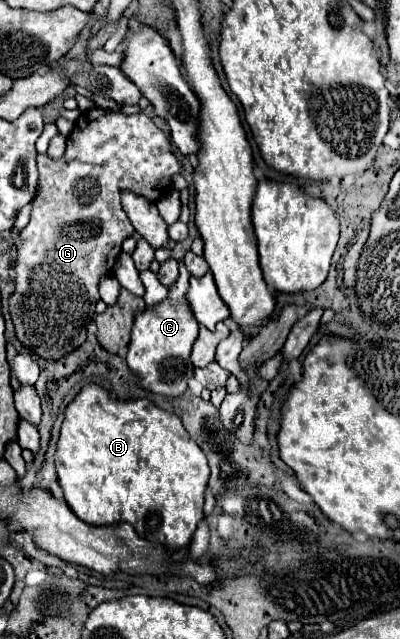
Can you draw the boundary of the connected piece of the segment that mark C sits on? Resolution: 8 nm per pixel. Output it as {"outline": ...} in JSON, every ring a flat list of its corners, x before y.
{"outline":[[181,266,177,282,169,286,169,296,135,314,133,330,131,330,131,342,127,352,127,364,129,368,139,376,141,386,149,392,161,394,161,396,179,396,187,388,187,380,193,376,193,364,191,364,191,346,197,338,199,324,195,322,193,310,187,302,189,292,189,272]]}

